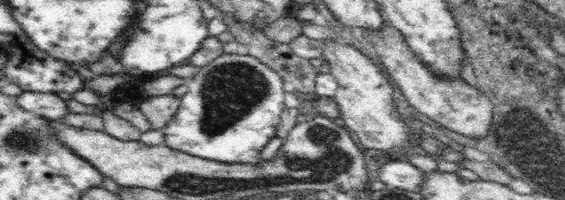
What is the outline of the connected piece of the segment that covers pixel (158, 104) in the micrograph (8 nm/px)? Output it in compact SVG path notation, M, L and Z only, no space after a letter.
M164 94L164 96L148 96L138 106L148 122L152 124L152 130L164 130L164 126L174 118L174 114L180 108L180 96L176 94Z

